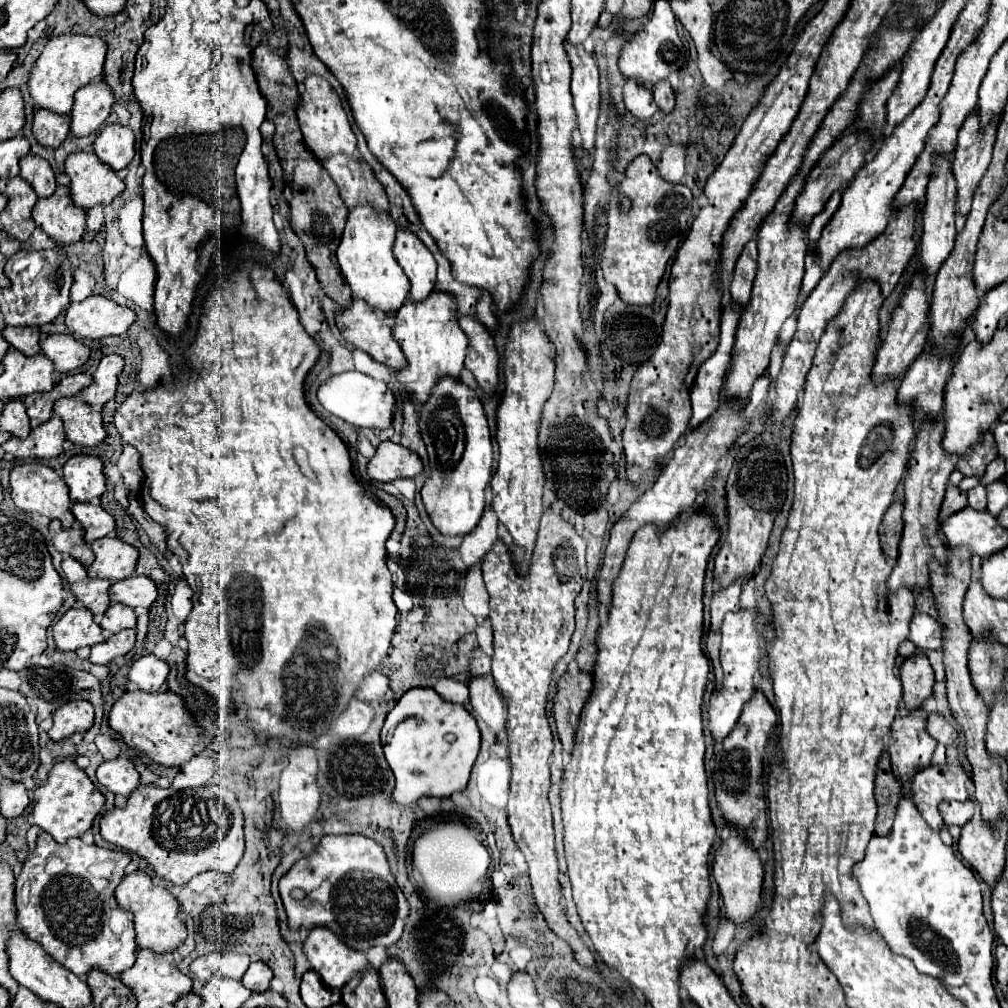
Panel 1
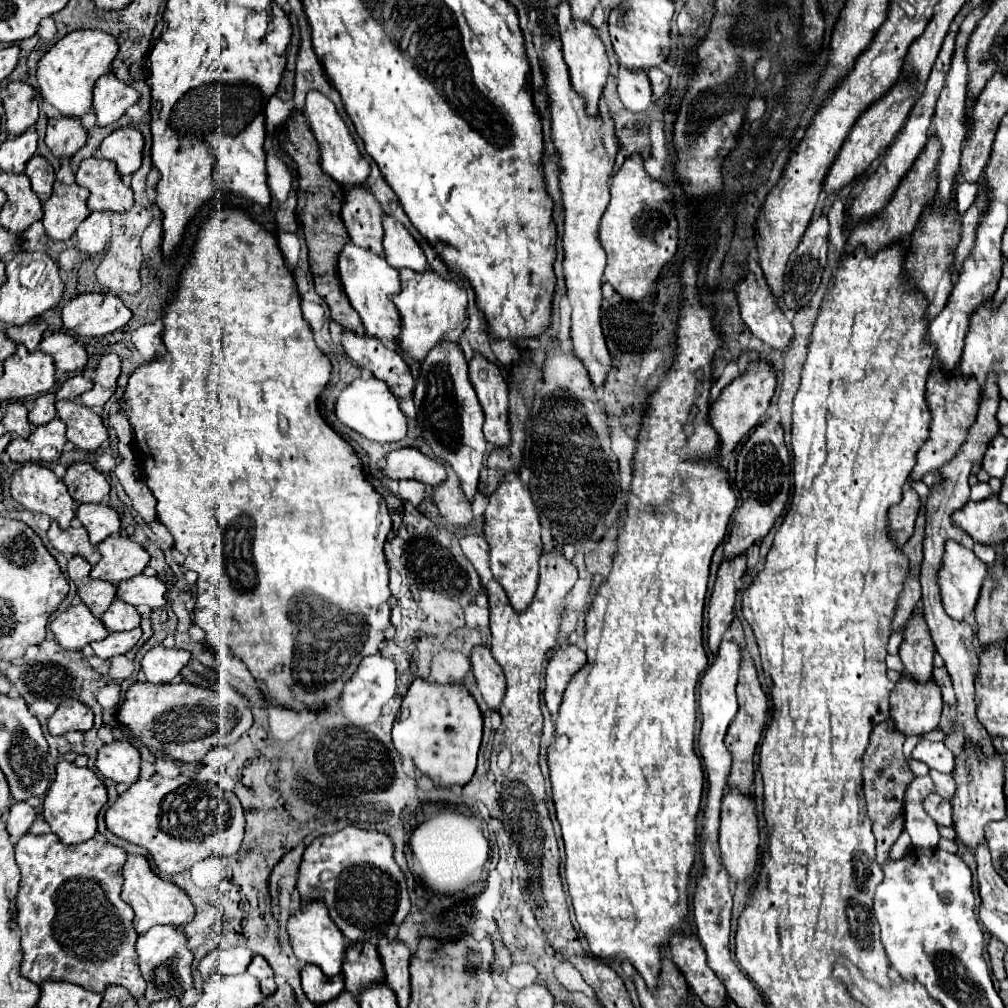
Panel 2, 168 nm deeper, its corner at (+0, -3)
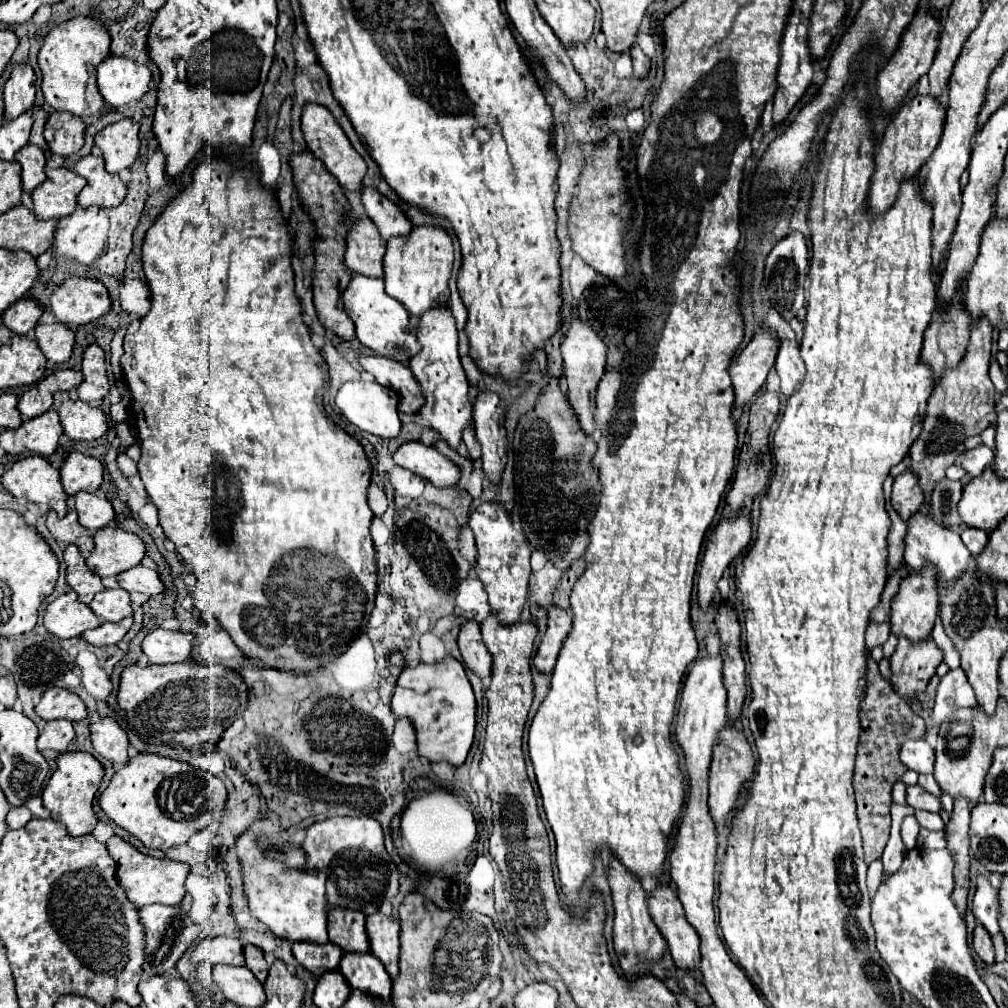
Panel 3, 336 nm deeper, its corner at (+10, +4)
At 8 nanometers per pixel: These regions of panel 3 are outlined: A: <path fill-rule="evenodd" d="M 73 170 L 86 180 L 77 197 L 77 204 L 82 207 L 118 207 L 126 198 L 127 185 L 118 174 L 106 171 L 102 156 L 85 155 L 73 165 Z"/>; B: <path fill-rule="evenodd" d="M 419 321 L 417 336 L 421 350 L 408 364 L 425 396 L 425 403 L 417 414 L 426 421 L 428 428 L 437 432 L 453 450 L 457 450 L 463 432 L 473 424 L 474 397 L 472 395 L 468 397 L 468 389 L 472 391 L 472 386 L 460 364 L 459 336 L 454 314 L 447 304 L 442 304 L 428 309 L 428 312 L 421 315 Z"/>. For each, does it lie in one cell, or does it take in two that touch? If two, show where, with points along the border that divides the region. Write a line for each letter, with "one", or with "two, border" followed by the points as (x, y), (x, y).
A: one
B: one

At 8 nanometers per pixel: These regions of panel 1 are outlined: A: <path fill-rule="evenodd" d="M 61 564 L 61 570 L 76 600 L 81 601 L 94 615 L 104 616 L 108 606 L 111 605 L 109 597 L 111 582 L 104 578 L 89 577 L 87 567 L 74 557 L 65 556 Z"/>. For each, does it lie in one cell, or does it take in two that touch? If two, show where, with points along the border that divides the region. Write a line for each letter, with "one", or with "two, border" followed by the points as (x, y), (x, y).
A: one

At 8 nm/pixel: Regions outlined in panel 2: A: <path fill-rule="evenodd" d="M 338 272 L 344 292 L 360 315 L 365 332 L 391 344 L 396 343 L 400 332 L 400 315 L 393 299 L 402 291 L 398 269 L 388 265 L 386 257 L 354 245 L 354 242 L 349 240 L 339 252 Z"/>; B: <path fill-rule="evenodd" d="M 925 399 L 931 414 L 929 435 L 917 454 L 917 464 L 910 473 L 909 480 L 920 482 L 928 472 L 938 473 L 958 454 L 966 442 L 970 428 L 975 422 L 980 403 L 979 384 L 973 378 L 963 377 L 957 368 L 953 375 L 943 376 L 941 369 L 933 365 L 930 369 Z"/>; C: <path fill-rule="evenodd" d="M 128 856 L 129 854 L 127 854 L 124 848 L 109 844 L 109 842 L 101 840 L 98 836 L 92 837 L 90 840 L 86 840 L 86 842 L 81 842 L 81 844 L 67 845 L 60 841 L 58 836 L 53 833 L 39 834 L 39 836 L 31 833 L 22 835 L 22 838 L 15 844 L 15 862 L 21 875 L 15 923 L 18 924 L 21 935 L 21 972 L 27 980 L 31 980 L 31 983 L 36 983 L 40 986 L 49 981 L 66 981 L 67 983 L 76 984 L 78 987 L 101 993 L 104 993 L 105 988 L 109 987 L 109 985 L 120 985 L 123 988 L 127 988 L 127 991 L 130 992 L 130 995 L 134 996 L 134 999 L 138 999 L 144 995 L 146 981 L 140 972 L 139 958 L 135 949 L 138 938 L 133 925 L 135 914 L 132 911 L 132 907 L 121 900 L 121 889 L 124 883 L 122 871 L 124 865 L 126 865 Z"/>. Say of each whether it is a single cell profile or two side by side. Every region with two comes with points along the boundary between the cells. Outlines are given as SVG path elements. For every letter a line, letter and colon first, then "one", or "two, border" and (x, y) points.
A: one
B: one
C: one

